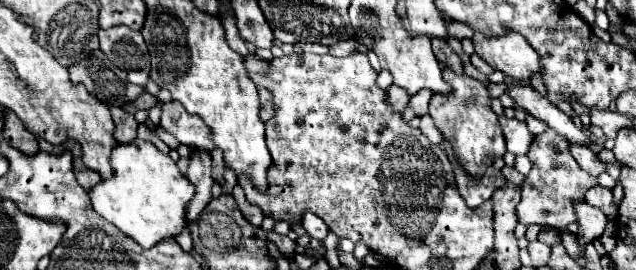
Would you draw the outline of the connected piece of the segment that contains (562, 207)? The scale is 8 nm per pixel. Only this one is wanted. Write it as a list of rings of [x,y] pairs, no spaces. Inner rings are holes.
[[[546,128],[538,134],[528,150],[528,158],[532,160],[532,170],[522,184],[522,200],[516,206],[518,222],[524,226],[540,224],[544,228],[564,230],[568,224],[576,220],[572,200],[582,200],[586,190],[598,184],[598,178],[590,178],[586,170],[578,166],[578,162],[568,152],[568,142],[558,132]]]

